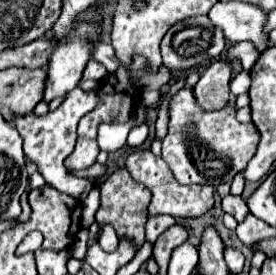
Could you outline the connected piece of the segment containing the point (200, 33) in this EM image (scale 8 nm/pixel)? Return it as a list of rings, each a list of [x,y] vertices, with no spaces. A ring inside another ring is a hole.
[[[207,16],[185,20],[181,32],[169,30],[161,42],[163,64],[171,70],[187,70],[193,66],[201,66],[211,58],[221,56],[223,50],[225,50],[223,30],[213,26]],[[193,22],[197,22],[197,28],[193,26]],[[177,34],[183,36],[183,42],[177,44],[179,48],[175,48],[173,42]]]

